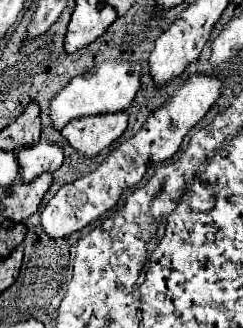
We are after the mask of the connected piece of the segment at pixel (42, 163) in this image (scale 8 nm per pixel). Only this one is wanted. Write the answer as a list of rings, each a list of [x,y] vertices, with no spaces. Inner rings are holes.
[[[39,142],[31,148],[17,152],[19,176],[23,184],[33,182],[45,172],[55,172],[63,164],[63,150],[51,142]]]

